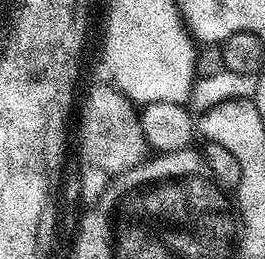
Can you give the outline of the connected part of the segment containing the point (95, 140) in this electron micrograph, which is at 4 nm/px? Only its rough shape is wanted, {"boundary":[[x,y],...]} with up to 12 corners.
{"boundary":[[96,84],[81,104],[87,164],[116,177],[148,148],[139,108]]}

